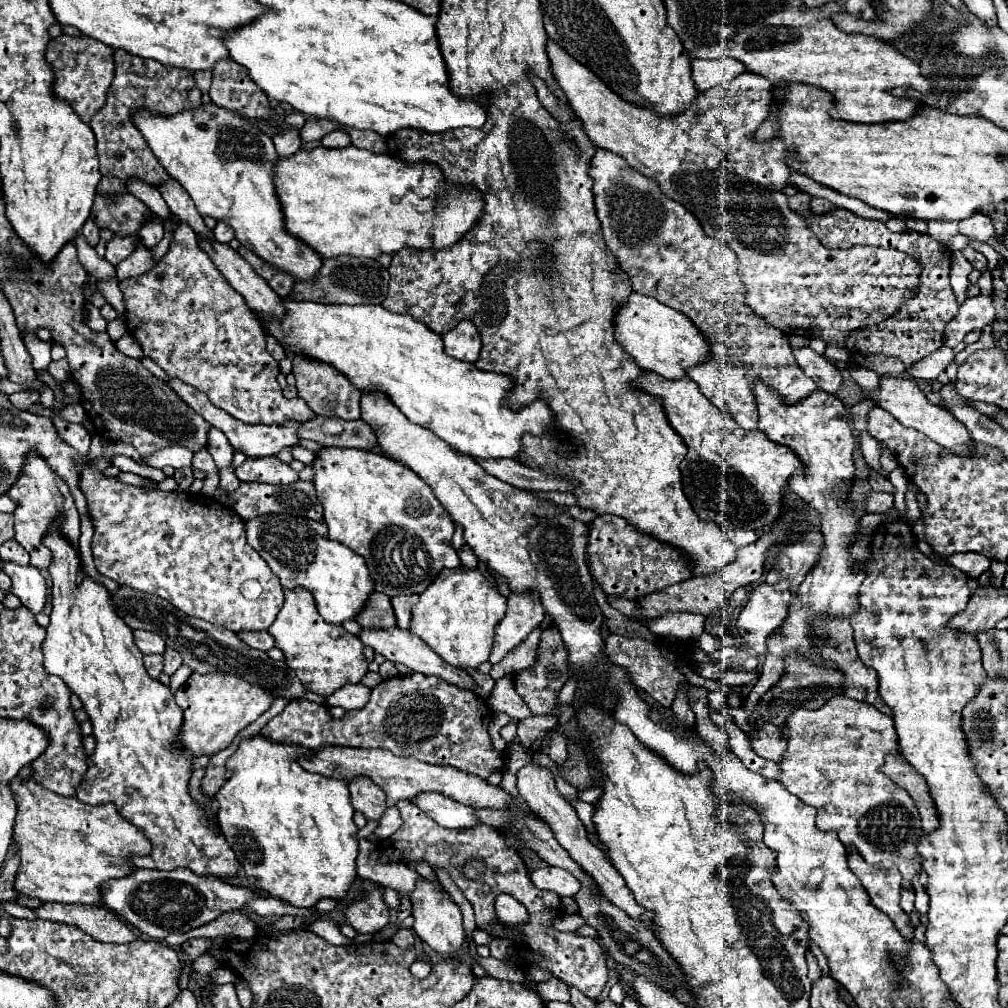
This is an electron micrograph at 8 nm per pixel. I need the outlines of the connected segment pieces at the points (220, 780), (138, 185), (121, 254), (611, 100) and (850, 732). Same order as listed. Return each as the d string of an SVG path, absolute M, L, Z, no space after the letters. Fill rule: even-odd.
M208 765L206 767L206 775L202 779L202 793L208 795L208 797L214 797L218 793L218 789L224 785L224 779L226 779L224 767Z
M130 181L128 183L128 191L140 199L142 203L148 205L150 211L154 211L156 215L160 215L160 219L170 219L170 207L166 205L166 201L162 199L160 191L148 183L142 183L142 181Z
M114 235L112 241L106 243L106 259L112 265L118 265L122 259L126 259L134 251L136 243L138 243L136 237L118 237L118 235Z
M548 41L546 51L552 63L552 73L570 105L582 119L584 131L592 143L622 155L630 167L654 179L664 195L682 203L700 221L706 235L728 243L738 257L738 269L748 289L748 305L774 327L780 327L788 335L796 333L806 339L822 339L824 343L844 345L850 331L892 317L900 303L908 295L914 295L920 267L912 255L868 245L828 249L808 229L806 217L788 207L788 195L784 193L792 173L786 163L788 145L780 137L768 141L754 139L756 129L768 117L768 107L774 101L774 85L762 75L744 71L730 83L722 83L698 93L686 111L660 117L654 109L628 103L618 93L608 89L592 71L588 71L588 67L572 59L560 45Z
M838 695L826 701L820 709L796 709L786 721L784 729L788 737L788 751L784 761L780 763L782 777L780 783L800 797L806 805L812 805L818 811L816 825L824 831L836 831L840 841L852 849L856 849L868 865L880 869L896 867L902 873L902 885L912 887L914 877L922 871L924 859L916 849L916 843L922 839L922 821L916 809L916 801L908 795L906 789L896 787L896 783L880 771L886 763L888 755L902 757L898 735L892 725L892 717L876 711L876 707L850 699L846 695Z

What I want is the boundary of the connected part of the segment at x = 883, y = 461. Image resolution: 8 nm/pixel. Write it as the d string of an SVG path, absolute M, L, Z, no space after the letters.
M880 443L880 451L882 451L882 455L880 455L880 465L882 465L882 469L884 469L884 477L888 477L888 473L898 467L896 455L892 455L890 449L886 449L884 443Z

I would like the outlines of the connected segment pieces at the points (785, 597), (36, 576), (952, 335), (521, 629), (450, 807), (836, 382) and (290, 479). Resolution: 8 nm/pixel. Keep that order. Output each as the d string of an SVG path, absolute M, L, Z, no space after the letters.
M784 579L774 585L759 584L736 619L738 635L758 655L766 653L766 637L787 617L792 601L792 593L785 587L787 584Z
M4 561L2 571L12 579L10 593L14 593L34 615L40 613L46 603L46 581L42 573L36 567L20 567L12 561Z
M970 297L966 299L964 305L960 305L958 315L948 323L944 335L946 335L946 345L956 347L966 333L974 329L984 329L988 323L992 323L996 317L994 311L994 301L992 297Z
M510 595L508 597L508 615L496 627L496 643L490 653L490 663L500 663L510 651L514 651L536 627L544 621L544 609L540 607L540 599L528 599L528 595Z
M420 795L420 799L414 799L414 803L438 825L448 829L470 829L482 823L476 809L452 799L444 799L444 795Z
M792 347L792 353L802 371L818 385L818 389L824 389L826 393L836 393L840 389L842 375L832 361L828 361L822 355L816 355L810 347Z
M276 457L247 458L236 471L240 481L260 481L270 485L288 485L298 481L298 473L294 473L288 465L280 463Z

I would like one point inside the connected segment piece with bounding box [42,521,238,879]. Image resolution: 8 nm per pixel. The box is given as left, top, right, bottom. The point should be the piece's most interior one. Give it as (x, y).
(135, 718)

